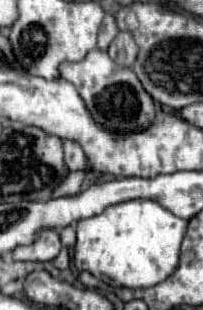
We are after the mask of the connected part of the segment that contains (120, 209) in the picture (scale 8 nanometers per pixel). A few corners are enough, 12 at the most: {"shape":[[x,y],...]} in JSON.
{"shape":[[153,200],[77,222],[75,266],[113,287],[171,276],[187,222]]}

